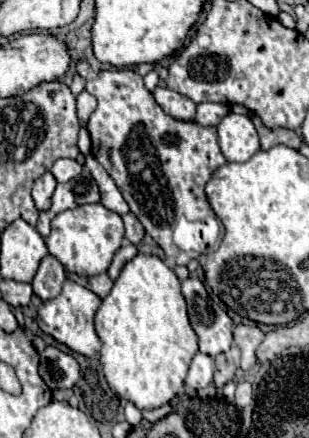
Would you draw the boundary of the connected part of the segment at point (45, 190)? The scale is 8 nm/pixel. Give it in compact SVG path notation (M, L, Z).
M47 172L47 174L43 174L41 178L35 180L35 186L33 186L33 202L35 202L35 208L39 212L51 208L51 196L53 196L55 184L57 184L57 180L53 178L51 172Z

